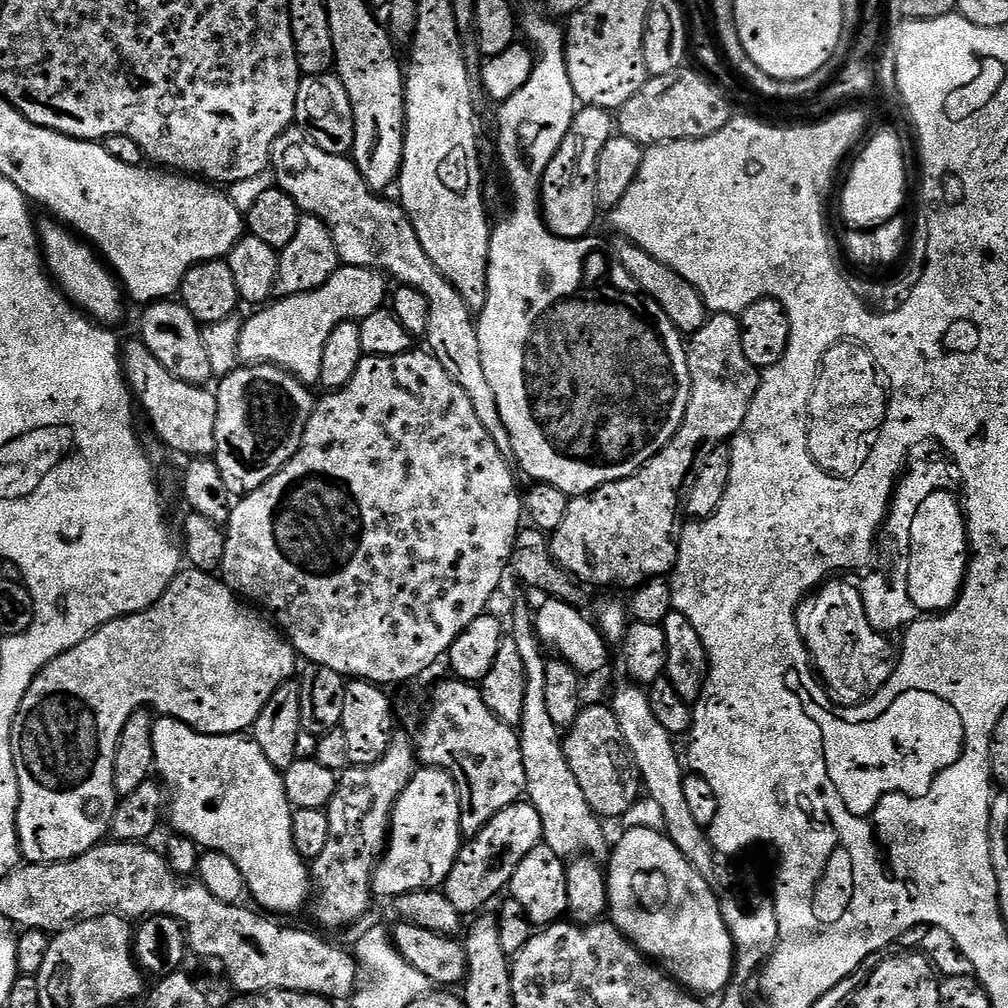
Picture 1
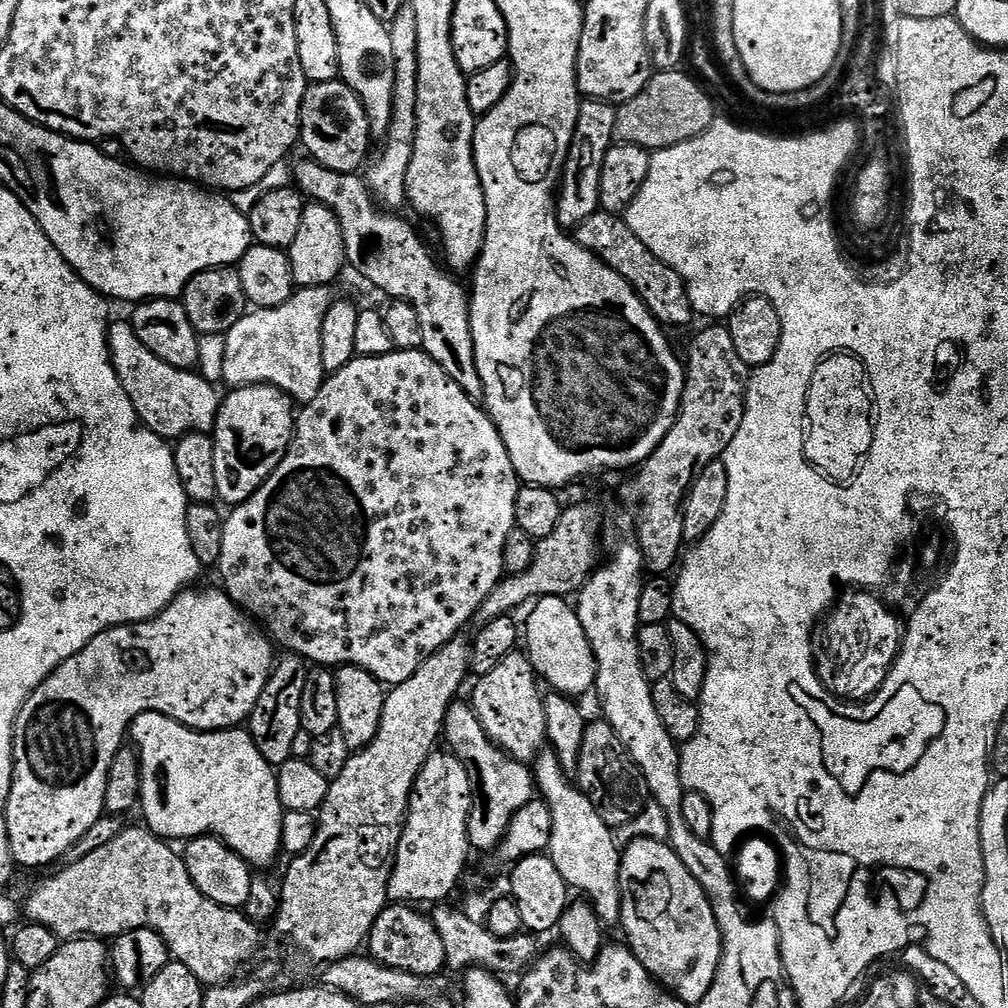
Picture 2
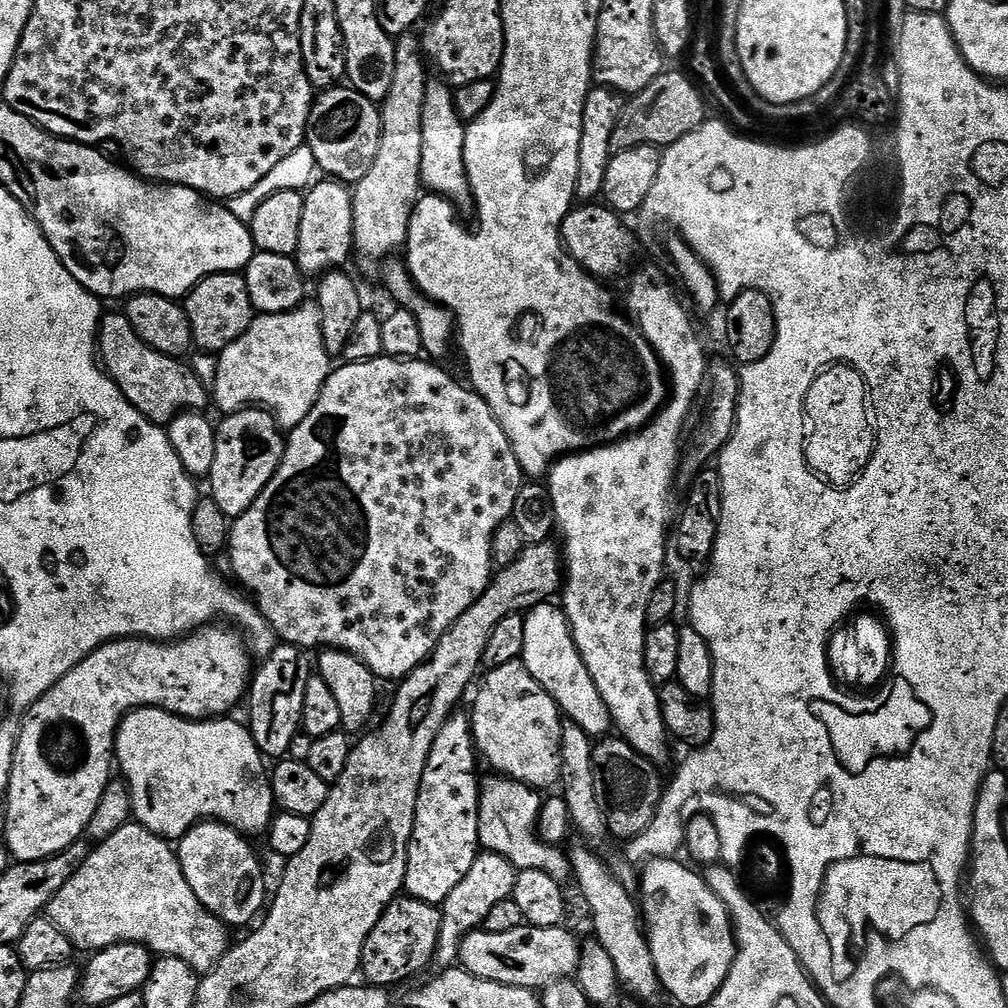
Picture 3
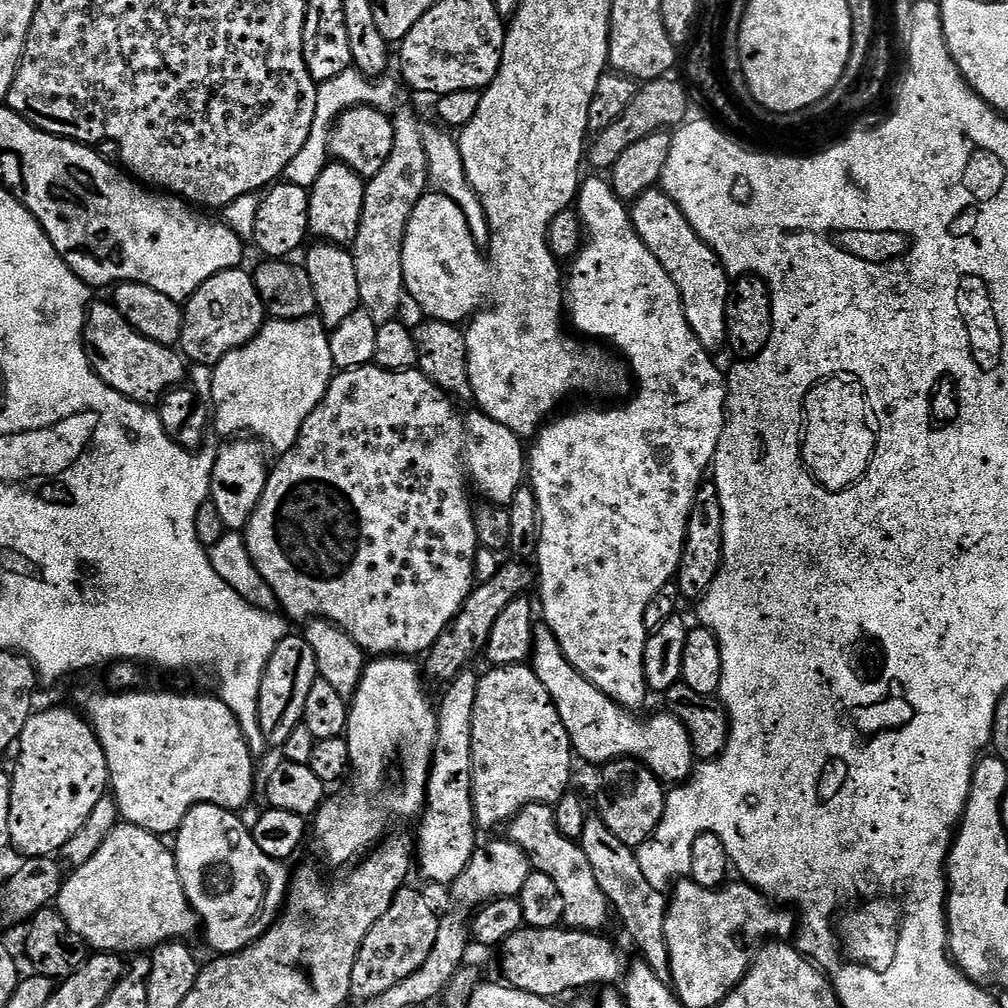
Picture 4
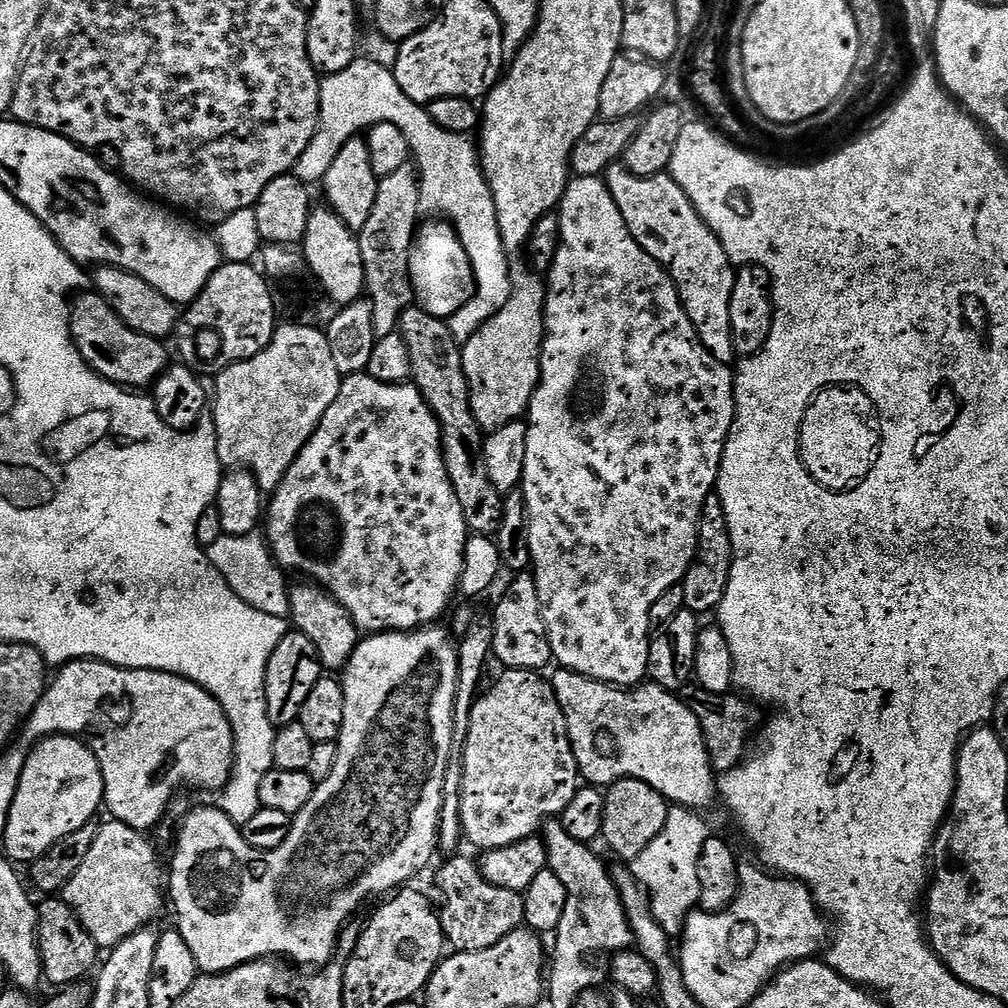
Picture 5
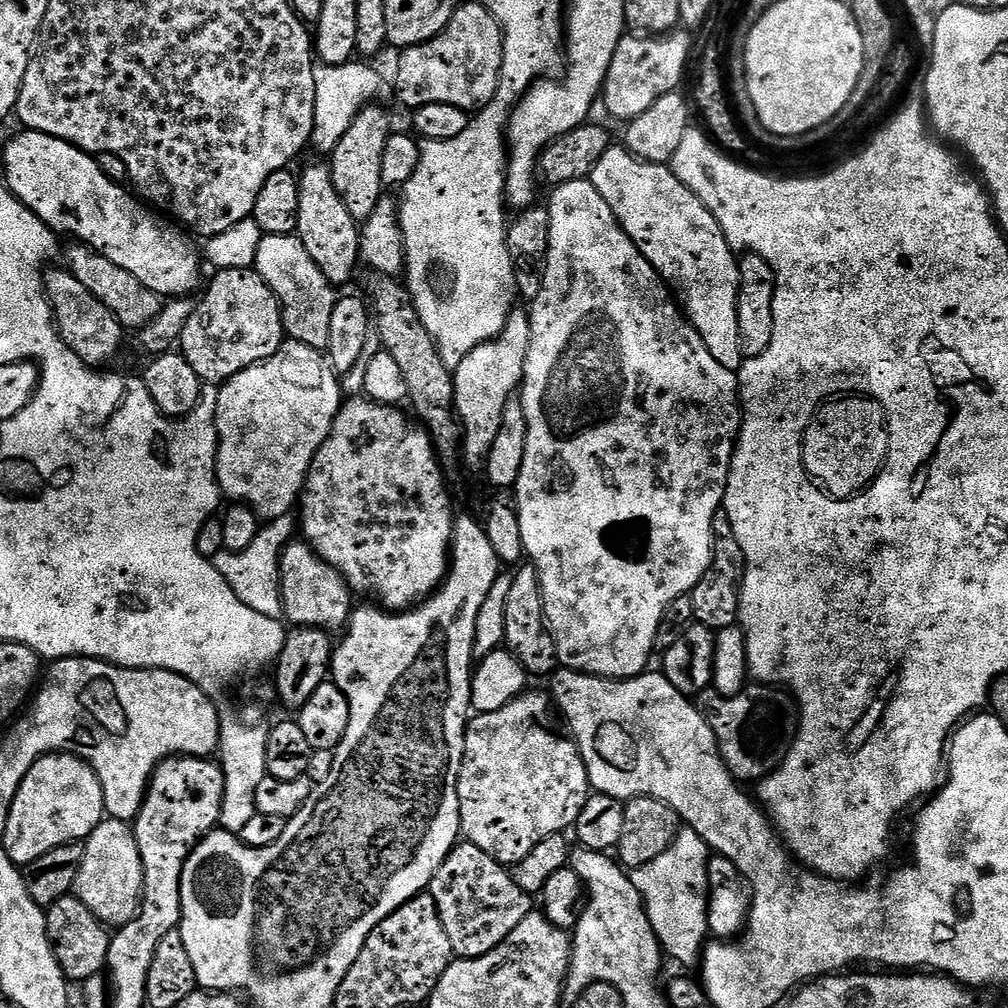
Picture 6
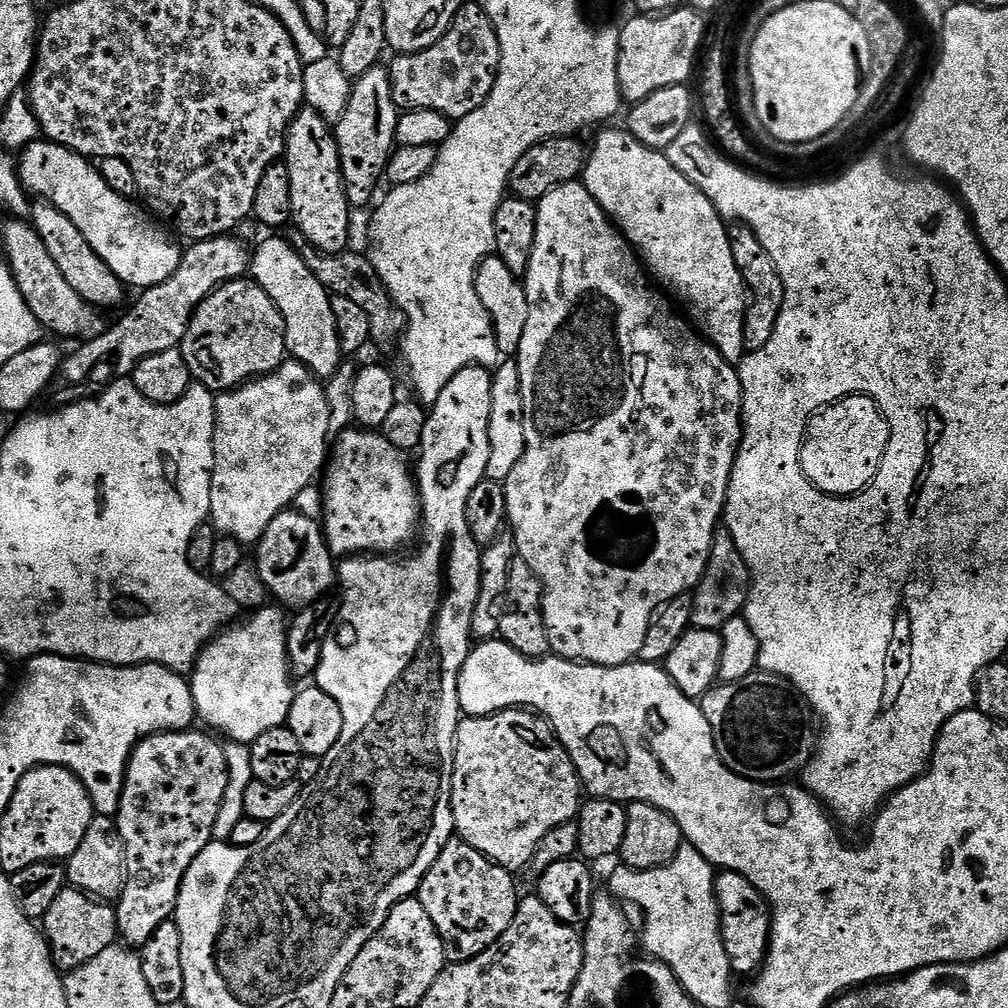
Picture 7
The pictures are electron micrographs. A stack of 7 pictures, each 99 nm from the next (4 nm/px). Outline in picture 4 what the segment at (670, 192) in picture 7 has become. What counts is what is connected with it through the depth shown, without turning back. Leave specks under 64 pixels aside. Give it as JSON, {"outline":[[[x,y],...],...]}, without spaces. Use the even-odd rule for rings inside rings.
{"outline":[[[659,187],[651,188],[637,200],[631,201],[632,225],[636,237],[643,242],[646,250],[662,262],[662,270],[670,274],[674,286],[678,286],[686,322],[694,330],[694,338],[702,342],[708,352],[719,354],[725,351],[728,342],[726,330],[726,306],[730,291],[730,277],[718,254],[690,226],[686,214]]]}

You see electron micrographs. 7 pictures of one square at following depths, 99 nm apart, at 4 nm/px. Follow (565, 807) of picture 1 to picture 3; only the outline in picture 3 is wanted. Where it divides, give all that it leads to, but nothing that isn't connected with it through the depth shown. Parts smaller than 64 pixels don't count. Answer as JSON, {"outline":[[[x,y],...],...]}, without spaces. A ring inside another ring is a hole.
{"outline":[[[588,846],[576,848],[570,852],[572,876],[592,911],[592,928],[594,938],[610,954],[610,962],[614,962],[616,976],[620,980],[623,991],[633,992],[640,1000],[652,1000],[661,995],[660,979],[654,970],[654,960],[648,949],[645,929],[642,927],[642,913],[634,899],[633,893],[622,886],[612,875],[611,867],[603,864]]]}

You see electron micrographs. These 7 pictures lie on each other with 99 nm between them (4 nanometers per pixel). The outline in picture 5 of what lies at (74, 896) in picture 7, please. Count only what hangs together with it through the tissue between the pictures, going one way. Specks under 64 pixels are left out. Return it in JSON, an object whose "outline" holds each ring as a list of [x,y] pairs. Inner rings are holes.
{"outline":[[[44,898],[36,909],[36,941],[40,947],[40,967],[45,981],[63,990],[85,979],[88,971],[98,964],[98,949],[94,938],[82,926],[78,914],[63,898]]]}

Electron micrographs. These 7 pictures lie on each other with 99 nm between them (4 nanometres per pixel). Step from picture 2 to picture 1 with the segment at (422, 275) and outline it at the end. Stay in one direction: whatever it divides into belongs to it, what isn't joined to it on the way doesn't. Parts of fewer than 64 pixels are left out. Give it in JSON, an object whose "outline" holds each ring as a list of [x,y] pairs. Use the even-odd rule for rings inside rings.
{"outline":[[[295,126],[287,128],[274,142],[272,147],[272,163],[270,165],[271,175],[276,175],[275,183],[300,207],[301,213],[316,216],[323,224],[332,231],[336,252],[340,255],[341,265],[358,266],[359,268],[373,268],[375,272],[383,274],[385,277],[393,276],[397,285],[405,288],[418,290],[426,298],[430,306],[430,326],[426,337],[427,351],[432,353],[438,362],[442,362],[442,370],[466,390],[466,398],[474,406],[474,414],[478,414],[478,422],[486,426],[486,434],[494,438],[494,446],[502,450],[502,454],[507,457],[512,456],[512,443],[510,434],[506,430],[506,422],[502,422],[502,410],[498,410],[498,398],[494,398],[494,389],[486,378],[486,370],[482,370],[482,350],[478,346],[478,334],[476,333],[477,321],[474,314],[462,302],[462,294],[442,278],[438,266],[426,258],[426,250],[422,250],[422,242],[418,242],[418,234],[414,234],[414,226],[410,218],[405,214],[399,203],[392,204],[383,195],[373,192],[372,187],[362,178],[362,174],[356,169],[355,160],[348,156],[338,154],[326,154],[326,150],[318,150],[314,142],[302,129]]]}

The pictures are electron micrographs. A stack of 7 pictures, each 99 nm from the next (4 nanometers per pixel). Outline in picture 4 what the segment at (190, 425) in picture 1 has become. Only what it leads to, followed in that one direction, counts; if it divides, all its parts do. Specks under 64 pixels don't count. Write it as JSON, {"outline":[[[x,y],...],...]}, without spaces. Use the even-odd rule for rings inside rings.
{"outline":[[[96,302],[88,309],[84,347],[88,349],[88,361],[102,382],[139,404],[155,405],[167,392],[185,383],[186,361],[183,355],[175,347],[167,348],[138,334],[110,302]]]}

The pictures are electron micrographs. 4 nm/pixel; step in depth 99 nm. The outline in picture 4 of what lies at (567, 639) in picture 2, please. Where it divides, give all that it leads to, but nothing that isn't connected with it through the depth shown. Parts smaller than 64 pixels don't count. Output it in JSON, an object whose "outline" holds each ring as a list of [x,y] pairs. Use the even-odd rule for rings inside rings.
{"outline":[[[540,626],[536,629],[536,642],[532,649],[530,666],[538,674],[542,686],[546,686],[546,690],[550,694],[550,698],[566,726],[566,734],[572,743],[573,753],[579,759],[581,756],[582,759],[589,760],[593,766],[599,766],[608,764],[611,760],[631,758],[639,760],[654,775],[661,778],[667,778],[667,776],[691,777],[694,771],[694,757],[692,754],[692,743],[688,737],[686,726],[682,726],[682,722],[678,722],[678,718],[671,714],[652,716],[649,720],[639,720],[636,717],[639,715],[633,714],[629,709],[616,703],[599,686],[591,684],[589,680],[584,679],[583,674],[565,658],[558,646],[558,642],[554,638],[554,634],[546,626]]]}

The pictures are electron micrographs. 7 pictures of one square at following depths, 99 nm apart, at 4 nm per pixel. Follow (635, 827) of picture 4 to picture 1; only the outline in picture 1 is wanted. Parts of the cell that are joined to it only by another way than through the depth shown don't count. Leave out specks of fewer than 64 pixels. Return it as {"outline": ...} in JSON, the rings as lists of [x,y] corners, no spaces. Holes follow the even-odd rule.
{"outline":[[[607,703],[592,704],[581,707],[578,718],[572,723],[571,728],[567,729],[566,735],[563,737],[564,753],[566,754],[566,762],[570,762],[570,770],[574,770],[574,778],[578,778],[578,786],[582,786],[582,794],[586,794],[586,802],[590,802],[593,812],[601,818],[607,816],[624,816],[636,804],[636,799],[642,796],[642,781],[640,771],[634,762],[634,754],[630,754],[630,746],[626,746],[626,738],[622,738],[622,726],[618,726],[618,718],[612,713],[611,707]]]}

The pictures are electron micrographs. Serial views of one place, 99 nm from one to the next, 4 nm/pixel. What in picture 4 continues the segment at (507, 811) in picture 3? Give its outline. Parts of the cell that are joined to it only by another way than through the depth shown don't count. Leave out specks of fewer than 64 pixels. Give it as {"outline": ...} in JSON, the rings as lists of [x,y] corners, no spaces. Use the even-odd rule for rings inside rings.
{"outline":[[[531,804],[523,808],[506,825],[506,836],[528,855],[533,869],[546,874],[558,886],[564,903],[563,923],[581,932],[600,932],[603,924],[610,918],[610,905],[598,882],[594,870],[580,849],[577,841],[566,838],[556,825],[556,813],[551,804]]]}

